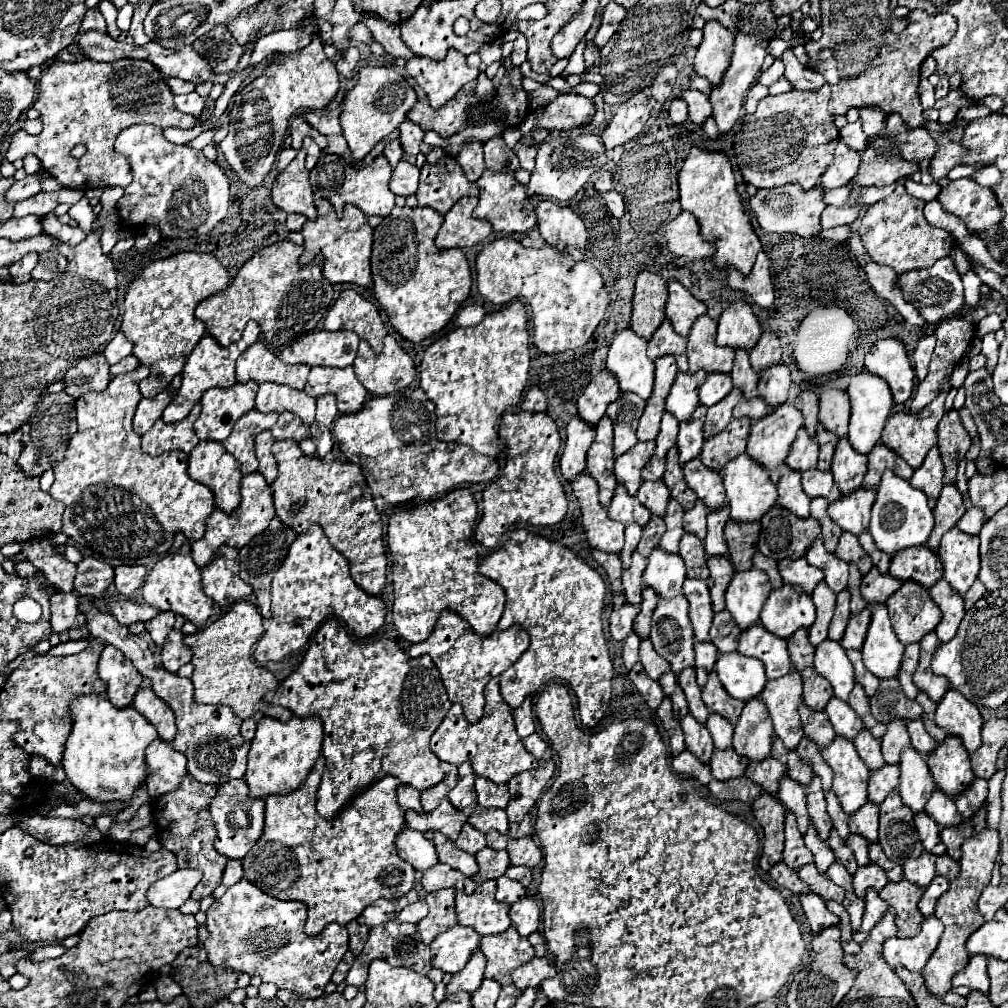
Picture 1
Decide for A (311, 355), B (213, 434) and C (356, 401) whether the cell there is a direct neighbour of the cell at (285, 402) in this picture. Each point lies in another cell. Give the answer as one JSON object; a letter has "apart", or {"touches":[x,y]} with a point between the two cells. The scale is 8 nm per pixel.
{"A":"apart","B":{"touches":[256,395]},"C":{"touches":[309,394]}}

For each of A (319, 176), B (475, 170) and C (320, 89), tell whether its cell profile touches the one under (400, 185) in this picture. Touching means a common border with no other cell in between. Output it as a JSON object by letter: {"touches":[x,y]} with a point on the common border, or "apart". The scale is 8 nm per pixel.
{"A":{"touches":[389,183]},"B":"apart","C":"apart"}

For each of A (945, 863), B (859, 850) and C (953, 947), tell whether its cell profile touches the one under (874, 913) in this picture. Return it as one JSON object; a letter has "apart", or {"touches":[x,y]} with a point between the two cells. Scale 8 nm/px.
{"A":"apart","B":"apart","C":"apart"}

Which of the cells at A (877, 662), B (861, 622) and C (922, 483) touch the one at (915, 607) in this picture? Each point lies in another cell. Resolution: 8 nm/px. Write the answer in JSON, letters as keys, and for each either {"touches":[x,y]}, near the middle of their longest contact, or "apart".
{"A":{"touches":[892,627]},"B":"apart","C":"apart"}

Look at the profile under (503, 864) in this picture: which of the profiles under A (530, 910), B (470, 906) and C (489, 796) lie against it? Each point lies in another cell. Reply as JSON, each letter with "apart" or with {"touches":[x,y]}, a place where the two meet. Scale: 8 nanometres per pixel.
{"A":"apart","B":{"touches":[487,880]},"C":"apart"}

